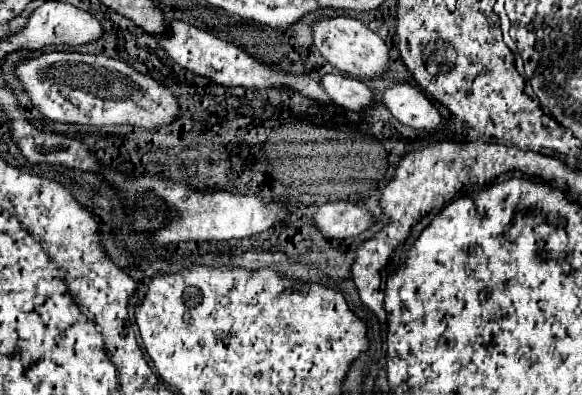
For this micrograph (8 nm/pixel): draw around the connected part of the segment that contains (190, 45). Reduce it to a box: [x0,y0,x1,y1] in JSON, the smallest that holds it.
[156,20,330,104]

